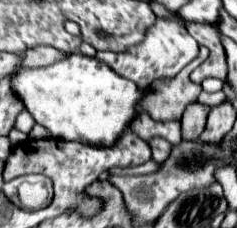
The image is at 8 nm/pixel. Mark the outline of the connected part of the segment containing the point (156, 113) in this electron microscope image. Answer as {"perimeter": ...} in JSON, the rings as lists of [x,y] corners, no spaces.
{"perimeter":[[[199,47],[199,55],[189,65],[185,65],[177,77],[153,83],[149,87],[149,93],[139,101],[139,107],[147,111],[153,121],[179,121],[185,107],[195,103],[201,93],[201,85],[195,85],[189,75],[207,57],[209,49]]]}

